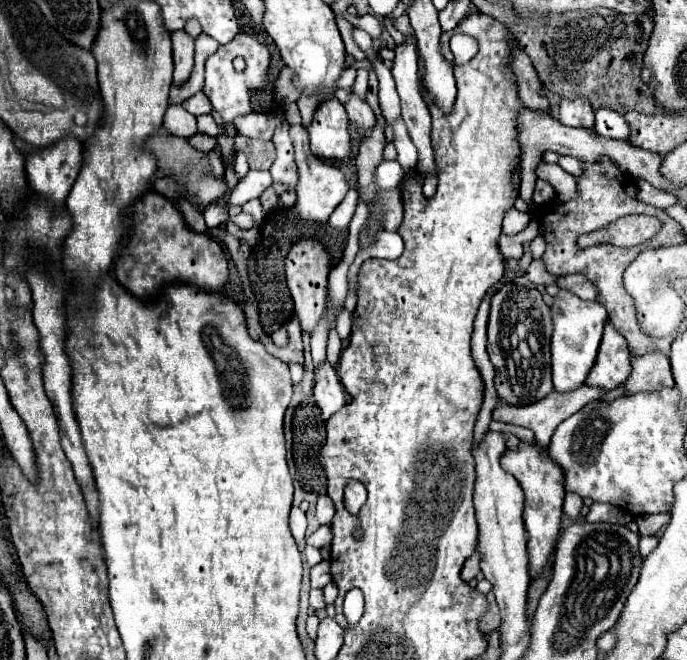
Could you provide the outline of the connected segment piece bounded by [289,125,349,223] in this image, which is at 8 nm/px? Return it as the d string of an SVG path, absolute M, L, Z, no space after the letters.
M291 125L289 129L293 147L295 147L295 159L299 165L299 185L297 185L297 205L295 215L301 221L307 223L327 223L335 207L343 201L343 197L349 191L349 183L345 175L335 165L327 165L327 161L317 161L317 157L309 151L309 133L301 125Z

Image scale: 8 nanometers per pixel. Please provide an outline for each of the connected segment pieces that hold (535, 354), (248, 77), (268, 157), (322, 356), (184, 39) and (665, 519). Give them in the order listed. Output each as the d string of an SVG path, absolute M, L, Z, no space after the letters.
M507 283L491 299L489 327L487 327L487 353L495 367L495 389L499 397L509 405L531 405L553 391L549 373L549 337L553 325L549 321L549 307L543 303L541 293L533 285Z
M239 33L231 43L227 45L221 45L217 49L217 53L213 53L207 63L205 63L205 95L209 97L213 109L221 115L221 119L225 123L231 123L235 121L239 115L247 115L251 113L251 103L249 103L249 91L251 89L259 89L265 85L267 81L267 75L265 75L265 69L261 69L261 59L247 59L247 67L243 73L237 73L233 69L233 57L261 57L261 43L251 37L251 35L245 35L245 33Z
M251 141L249 149L249 167L251 169L269 169L275 159L275 147L271 141Z
M323 315L321 325L317 325L315 333L311 335L311 355L313 355L315 367L319 367L327 359L327 333L329 333L329 327L327 327L327 319Z
M177 31L171 35L173 41L173 85L183 85L193 71L193 39L185 31Z
M661 513L661 515L637 516L637 525L641 537L657 535L657 533L667 525L667 523L669 523L669 515L667 515L667 513Z

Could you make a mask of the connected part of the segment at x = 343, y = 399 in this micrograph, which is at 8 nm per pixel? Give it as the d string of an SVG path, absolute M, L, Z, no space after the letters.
M323 363L317 371L317 383L315 383L315 403L321 409L323 421L329 421L337 411L341 411L347 405L347 393L343 383L339 381L337 369L333 369L329 363Z

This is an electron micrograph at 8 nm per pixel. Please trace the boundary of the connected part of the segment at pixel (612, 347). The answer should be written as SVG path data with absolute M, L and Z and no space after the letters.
M607 321L597 361L589 373L589 381L585 383L615 389L617 385L627 381L629 373L631 373L631 353L627 347L627 339L617 329L613 329L611 321Z

